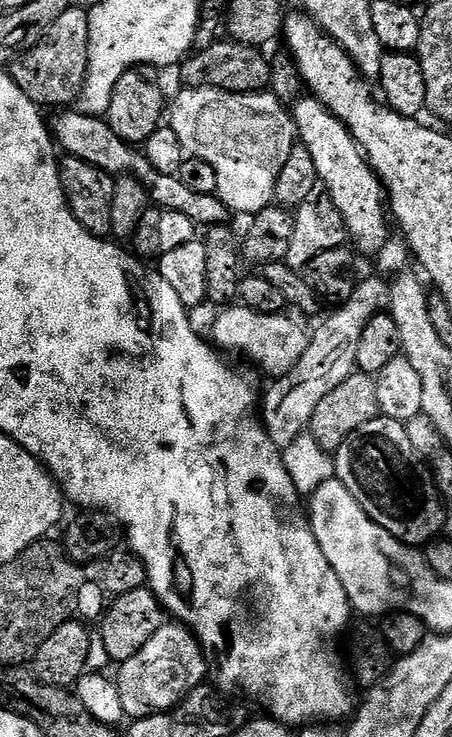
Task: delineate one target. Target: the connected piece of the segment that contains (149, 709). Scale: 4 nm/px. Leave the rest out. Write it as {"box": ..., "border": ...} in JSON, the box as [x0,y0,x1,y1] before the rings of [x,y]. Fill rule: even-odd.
{"box":[114,622,210,721],"border":[[[179,622],[161,624],[150,642],[146,642],[146,646],[142,646],[142,650],[134,654],[134,658],[123,661],[119,668],[120,677],[115,677],[114,683],[122,698],[125,717],[133,721],[171,712],[196,687],[205,683],[204,675],[207,672],[209,675],[210,672],[204,649],[200,647],[196,637]]]}

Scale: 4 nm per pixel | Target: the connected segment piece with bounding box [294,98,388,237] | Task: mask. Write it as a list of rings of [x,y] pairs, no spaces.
[[[307,99],[297,102],[296,112],[294,108],[298,140],[303,147],[310,150],[319,183],[328,187],[325,188],[326,195],[344,215],[347,235],[364,236],[367,232],[386,231],[388,226],[384,222],[386,206],[383,202],[382,186],[372,170],[372,165],[368,163],[356,139],[348,133],[348,127],[324,108],[320,100]]]

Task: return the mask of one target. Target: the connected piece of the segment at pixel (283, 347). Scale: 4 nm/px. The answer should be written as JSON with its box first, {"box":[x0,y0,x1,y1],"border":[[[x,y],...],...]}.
{"box":[211,306,309,378],"border":[[[228,306],[221,312],[224,313],[212,324],[213,337],[211,336],[211,339],[217,349],[233,348],[236,352],[245,352],[262,371],[269,372],[272,378],[288,375],[303,358],[304,351],[307,350],[309,337],[306,332],[304,334],[303,330],[294,321],[287,320],[287,315],[252,312],[249,308],[243,306]]]}

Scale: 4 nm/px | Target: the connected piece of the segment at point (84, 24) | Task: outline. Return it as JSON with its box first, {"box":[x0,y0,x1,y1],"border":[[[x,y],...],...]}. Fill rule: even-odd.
{"box":[14,8,90,106],"border":[[[71,8],[58,18],[46,29],[46,35],[43,41],[31,48],[29,52],[23,52],[18,61],[20,73],[15,73],[14,79],[16,85],[22,89],[27,96],[38,106],[44,104],[64,104],[60,106],[72,106],[77,103],[84,89],[84,83],[87,78],[88,66],[88,43],[90,42],[90,29],[88,28],[88,18],[90,12],[86,8]]]}

